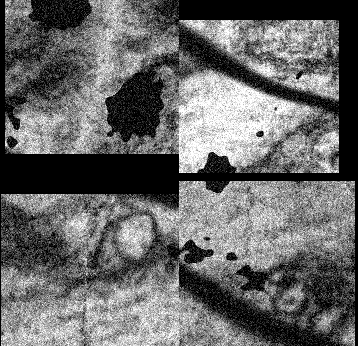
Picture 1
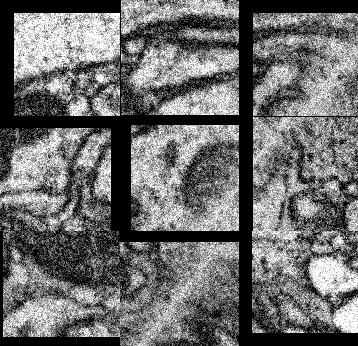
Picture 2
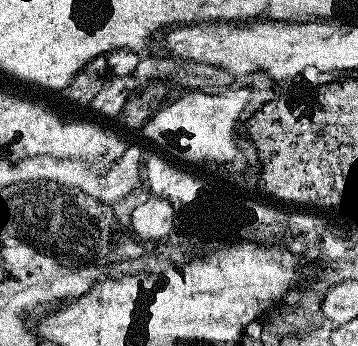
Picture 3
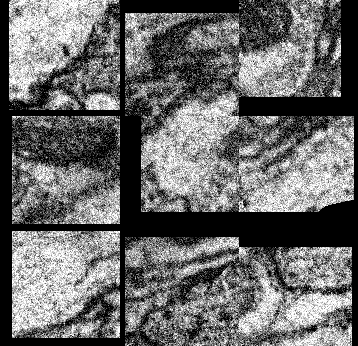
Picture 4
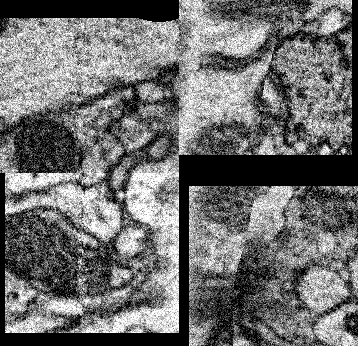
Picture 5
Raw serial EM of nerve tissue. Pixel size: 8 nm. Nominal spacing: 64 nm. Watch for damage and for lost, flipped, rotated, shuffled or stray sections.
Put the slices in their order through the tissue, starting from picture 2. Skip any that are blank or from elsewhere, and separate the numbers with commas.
2, 5, 3, 4, 1

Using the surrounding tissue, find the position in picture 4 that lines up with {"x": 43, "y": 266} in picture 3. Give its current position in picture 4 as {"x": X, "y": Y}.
{"x": 69, "y": 178}

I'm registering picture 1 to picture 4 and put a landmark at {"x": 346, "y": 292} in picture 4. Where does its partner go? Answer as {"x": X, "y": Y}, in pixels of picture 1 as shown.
{"x": 312, "y": 66}

